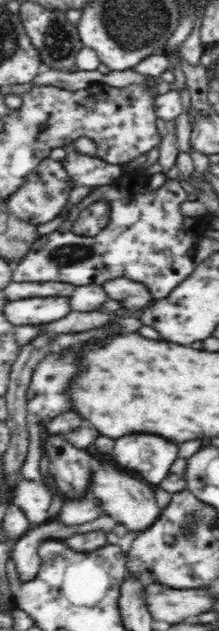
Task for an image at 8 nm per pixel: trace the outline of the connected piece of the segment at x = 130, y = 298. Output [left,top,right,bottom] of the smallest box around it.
[101,278,153,314]

